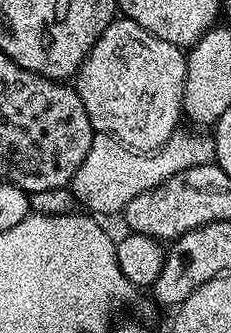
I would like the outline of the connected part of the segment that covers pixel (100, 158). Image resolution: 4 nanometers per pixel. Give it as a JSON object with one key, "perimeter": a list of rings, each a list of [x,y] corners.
{"perimeter":[[[177,130],[157,151],[150,153],[135,152],[123,146],[117,139],[96,132],[87,151],[87,157],[76,170],[71,192],[73,191],[84,206],[82,208],[92,214],[98,216],[120,214],[139,193],[158,187],[177,172],[212,162],[215,155],[214,142],[210,138],[207,140],[195,135],[196,132],[190,132]]]}

